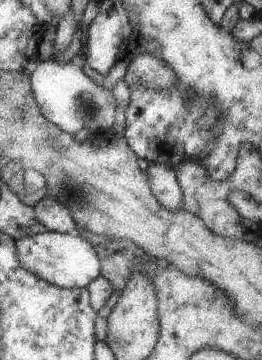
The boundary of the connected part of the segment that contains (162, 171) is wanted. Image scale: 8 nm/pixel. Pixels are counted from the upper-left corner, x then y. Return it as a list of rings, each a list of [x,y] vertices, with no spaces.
[[[148,163],[145,171],[148,172],[151,191],[156,199],[170,211],[176,212],[182,209],[183,193],[173,168],[162,164]]]

